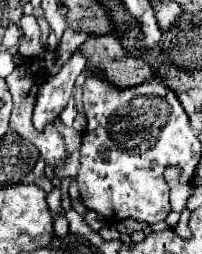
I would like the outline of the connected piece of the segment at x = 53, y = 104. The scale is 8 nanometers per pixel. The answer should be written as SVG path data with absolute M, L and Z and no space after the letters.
M75 52L67 60L67 64L59 70L59 74L49 78L49 82L45 82L39 88L37 106L33 112L33 124L37 130L43 130L47 124L51 124L65 108L67 100L71 98L75 80L83 72L85 64L87 64L87 58L81 56L81 52Z

